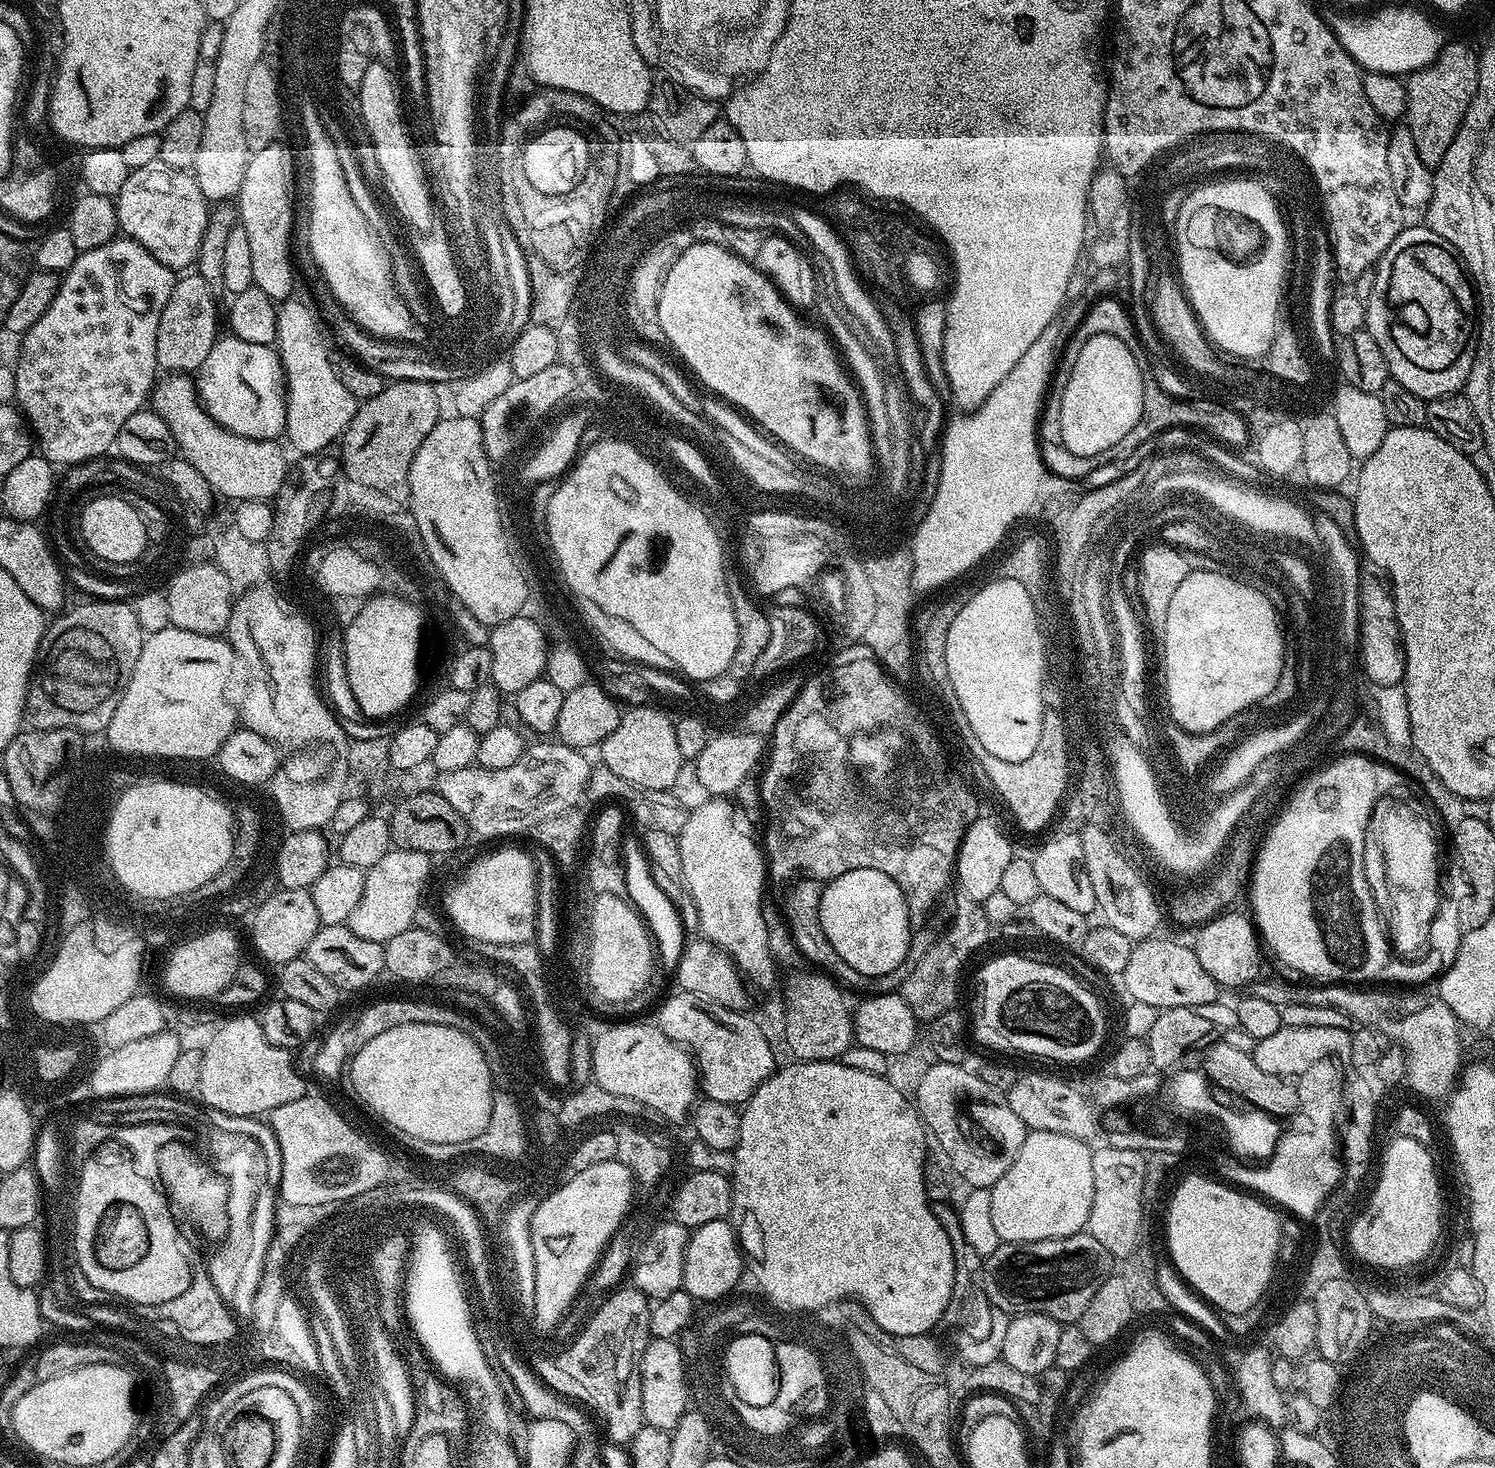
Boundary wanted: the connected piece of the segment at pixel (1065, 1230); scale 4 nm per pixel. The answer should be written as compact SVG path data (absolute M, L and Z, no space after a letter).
M1029 1131L1014 1163L1008 1167L1003 1178L990 1189L993 1224L1001 1241L1013 1240L1016 1246L1023 1246L1038 1240L1075 1236L1081 1231L1080 1221L1088 1223L1088 1216L1093 1208L1086 1196L1096 1194L1093 1185L1084 1185L1092 1170L1092 1156L1094 1160L1094 1152L1087 1146L1083 1139L1063 1132Z

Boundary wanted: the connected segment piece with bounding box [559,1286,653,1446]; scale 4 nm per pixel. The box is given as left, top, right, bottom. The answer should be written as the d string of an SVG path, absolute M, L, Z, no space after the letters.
M627 1287L607 1297L609 1300L589 1318L588 1325L579 1329L583 1339L569 1343L563 1349L564 1358L559 1359L564 1372L584 1385L588 1396L584 1404L604 1419L607 1439L621 1446L631 1445L634 1434L645 1427L640 1369L648 1341L653 1339L650 1301L636 1287Z

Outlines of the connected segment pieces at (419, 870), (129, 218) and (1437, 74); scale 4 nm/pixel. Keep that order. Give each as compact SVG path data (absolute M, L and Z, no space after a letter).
M396 848L386 854L373 868L364 874L362 898L358 906L354 906L354 914L350 914L347 925L358 934L358 938L370 938L370 942L384 944L413 927L416 911L420 908L420 899L424 896L424 887L432 876L433 857L426 852L402 850Z
M160 161L131 169L114 203L121 233L150 250L160 264L184 272L197 263L210 208L189 171L180 171Z
M1445 43L1434 63L1419 68L1406 80L1408 86L1406 123L1414 134L1414 146L1419 163L1425 164L1430 169L1435 169L1436 165L1442 162L1442 158L1446 158L1446 150L1450 150L1454 134L1462 131L1463 120L1468 118L1467 108L1478 87L1477 53L1467 43L1459 43Z

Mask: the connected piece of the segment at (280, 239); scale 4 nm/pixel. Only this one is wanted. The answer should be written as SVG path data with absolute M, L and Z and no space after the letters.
M283 142L252 152L238 197L238 224L246 230L246 238L250 238L253 285L261 288L274 302L289 299L296 276L298 278L291 246L293 198L289 191L295 190L293 153L293 149L288 149Z

